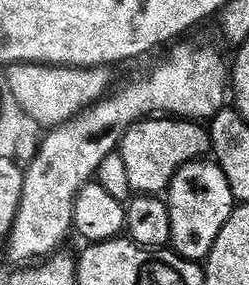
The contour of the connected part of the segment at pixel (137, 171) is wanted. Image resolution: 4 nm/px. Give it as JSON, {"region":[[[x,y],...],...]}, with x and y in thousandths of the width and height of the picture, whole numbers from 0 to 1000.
{"region":[[[606,411],[534,435],[486,488],[474,526],[510,586],[514,642],[542,681],[655,681],[671,674],[707,604],[739,579],[815,554],[847,526],[839,456],[799,428],[699,411]]]}

